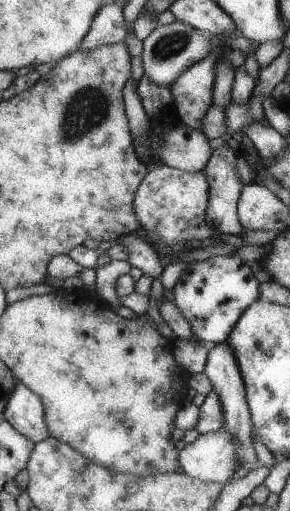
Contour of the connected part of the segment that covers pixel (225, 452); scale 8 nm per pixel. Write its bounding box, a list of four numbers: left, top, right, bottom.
[178,430,239,485]

